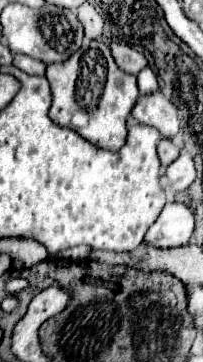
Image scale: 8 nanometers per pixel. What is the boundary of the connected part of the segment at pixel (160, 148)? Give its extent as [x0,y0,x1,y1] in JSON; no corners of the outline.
[157,139,179,167]

